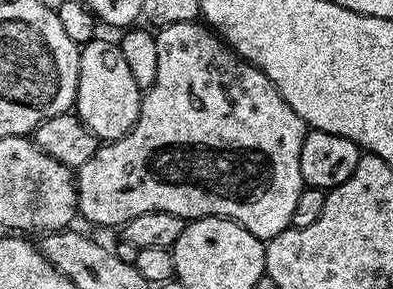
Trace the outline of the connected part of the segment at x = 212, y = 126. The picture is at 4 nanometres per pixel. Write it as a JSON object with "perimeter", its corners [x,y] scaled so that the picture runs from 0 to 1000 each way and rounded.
{"perimeter":[[[504,73],[450,80],[410,97],[399,111],[397,142],[397,280],[387,298],[369,304],[356,391],[346,405],[346,433],[316,474],[262,491],[249,526],[211,578],[196,581],[193,630],[198,640],[196,740],[209,744],[229,772],[249,785],[308,789],[331,772],[336,751],[356,751],[356,737],[448,737],[458,754],[491,765],[524,758],[532,744],[552,744],[560,758],[601,765],[631,806],[656,827],[684,834],[700,827],[710,806],[725,799],[743,765],[743,734],[753,723],[753,696],[763,696],[763,668],[774,644],[763,599],[763,516],[774,502],[774,474],[784,450],[779,422],[712,336],[702,294],[672,266],[662,239],[651,239],[626,208],[603,190],[590,166],[575,159],[562,131],[532,90]]]}

